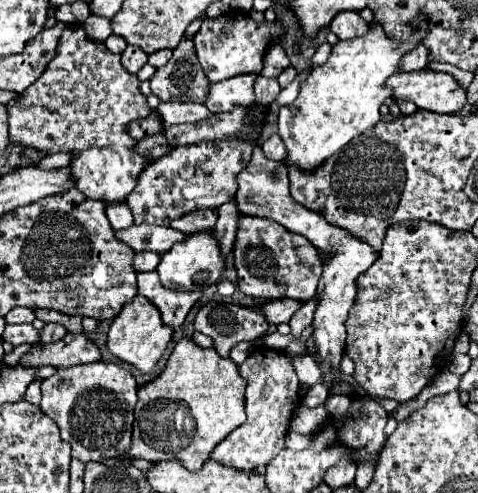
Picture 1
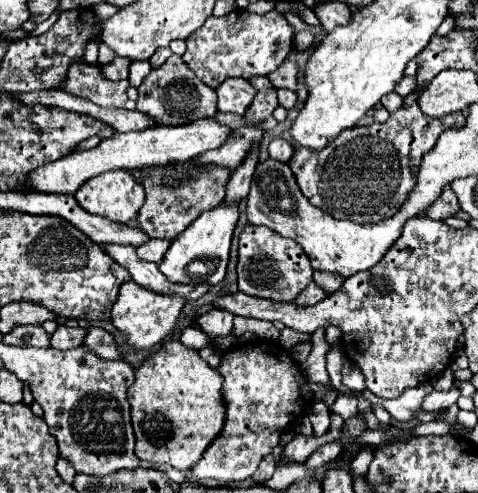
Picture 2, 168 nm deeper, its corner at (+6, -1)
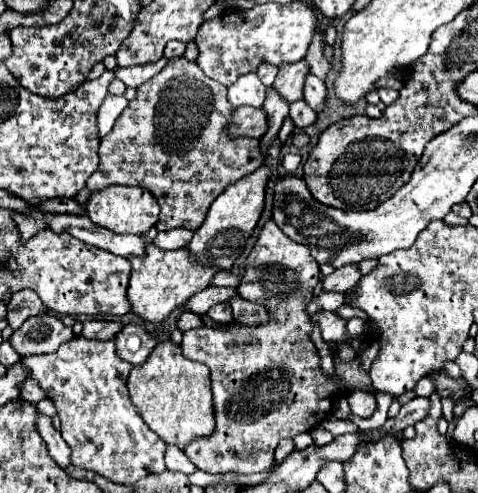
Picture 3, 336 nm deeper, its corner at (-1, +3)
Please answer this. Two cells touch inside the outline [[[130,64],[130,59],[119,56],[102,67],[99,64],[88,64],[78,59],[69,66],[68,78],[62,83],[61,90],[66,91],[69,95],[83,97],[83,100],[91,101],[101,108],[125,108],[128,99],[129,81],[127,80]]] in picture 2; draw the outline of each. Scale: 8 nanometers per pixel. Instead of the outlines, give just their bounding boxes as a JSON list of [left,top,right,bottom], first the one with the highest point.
[[102,56,130,81],[61,59,129,108]]

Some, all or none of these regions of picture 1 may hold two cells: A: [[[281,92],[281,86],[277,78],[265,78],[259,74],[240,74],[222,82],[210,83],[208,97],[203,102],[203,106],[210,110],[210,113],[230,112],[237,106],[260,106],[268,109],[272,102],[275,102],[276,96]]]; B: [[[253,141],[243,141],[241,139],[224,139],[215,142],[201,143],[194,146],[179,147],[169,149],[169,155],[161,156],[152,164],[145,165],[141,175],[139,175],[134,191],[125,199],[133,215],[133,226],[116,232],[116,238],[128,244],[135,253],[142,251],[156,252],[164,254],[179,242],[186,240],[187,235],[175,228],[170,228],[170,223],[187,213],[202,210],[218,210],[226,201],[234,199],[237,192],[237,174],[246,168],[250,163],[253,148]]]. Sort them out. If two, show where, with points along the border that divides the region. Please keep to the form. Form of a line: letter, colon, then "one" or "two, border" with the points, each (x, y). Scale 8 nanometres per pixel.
A: two, border (259, 75), (253, 81), (256, 105)
B: two, border (133, 225), (158, 224), (160, 226), (169, 226)

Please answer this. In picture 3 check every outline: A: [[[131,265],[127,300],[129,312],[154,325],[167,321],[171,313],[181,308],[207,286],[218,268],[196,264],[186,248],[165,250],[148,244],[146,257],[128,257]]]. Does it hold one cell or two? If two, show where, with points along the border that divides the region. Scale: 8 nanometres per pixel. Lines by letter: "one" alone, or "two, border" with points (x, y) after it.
A: one

